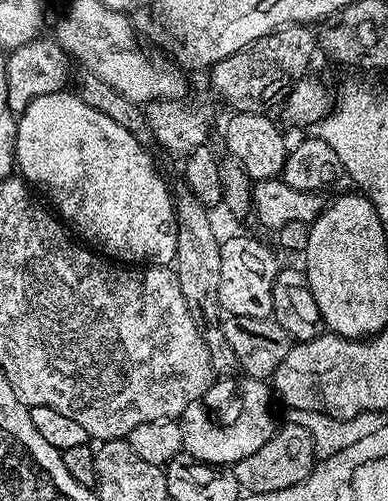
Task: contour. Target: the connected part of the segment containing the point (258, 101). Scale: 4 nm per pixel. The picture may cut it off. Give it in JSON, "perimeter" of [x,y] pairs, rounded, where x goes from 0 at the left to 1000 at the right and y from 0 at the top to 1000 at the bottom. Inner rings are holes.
{"perimeter":[[[750,50],[722,54],[691,74],[670,74],[670,82],[649,82],[649,90],[629,90],[619,106],[598,106],[598,114],[577,114],[554,134],[539,136],[541,166],[562,180],[562,190],[603,214],[606,224],[688,220],[686,212],[706,196],[735,192],[742,176],[760,162],[781,156],[814,110],[814,70],[796,52]]]}

